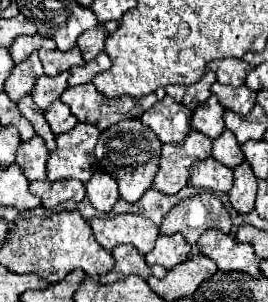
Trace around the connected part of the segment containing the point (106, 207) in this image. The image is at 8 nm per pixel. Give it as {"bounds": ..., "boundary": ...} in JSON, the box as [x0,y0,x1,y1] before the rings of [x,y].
{"bounds":[85,173,119,213],"boundary":[[[95,173],[91,177],[91,181],[85,185],[85,189],[87,189],[89,203],[99,213],[111,213],[113,205],[119,201],[119,193],[117,193],[115,179],[109,177],[107,173]]]}

